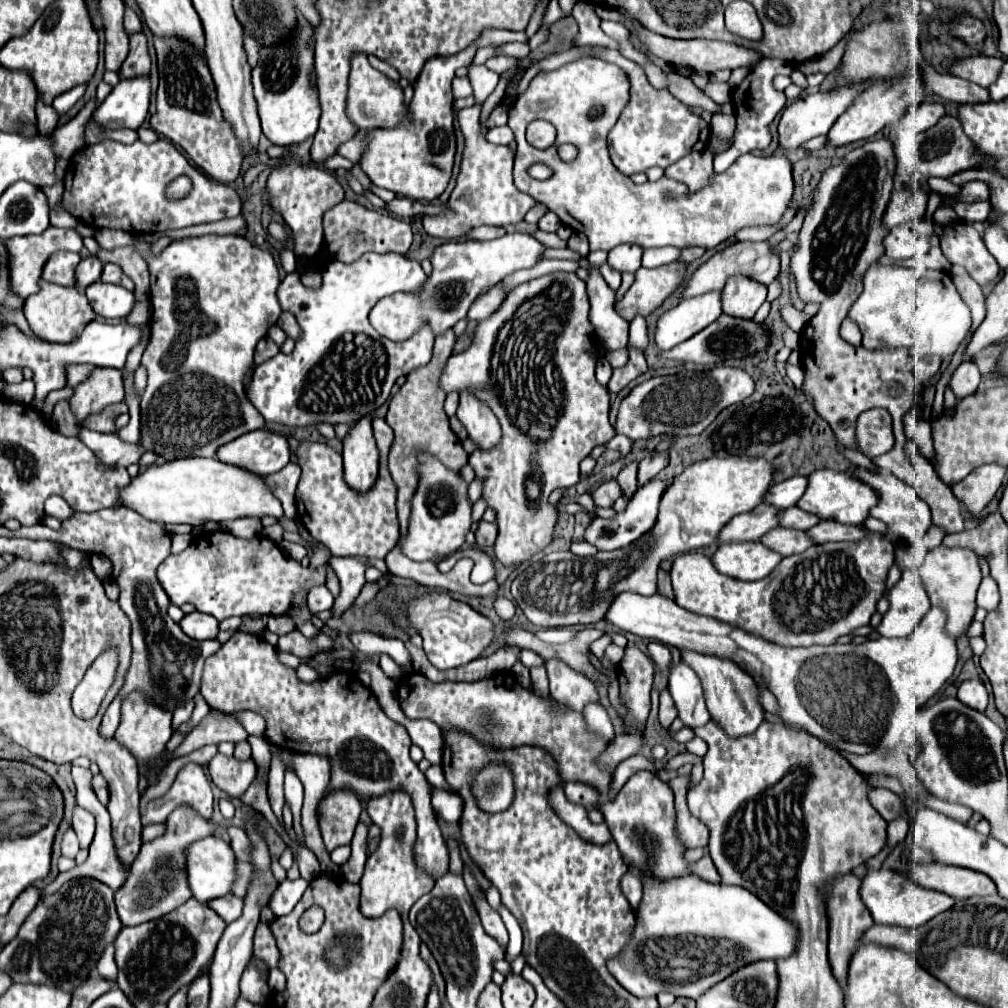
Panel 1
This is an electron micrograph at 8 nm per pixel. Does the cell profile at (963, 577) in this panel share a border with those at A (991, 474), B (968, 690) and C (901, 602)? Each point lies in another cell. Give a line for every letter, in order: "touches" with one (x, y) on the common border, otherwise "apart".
A: apart
B: apart
C: touches (924, 589)

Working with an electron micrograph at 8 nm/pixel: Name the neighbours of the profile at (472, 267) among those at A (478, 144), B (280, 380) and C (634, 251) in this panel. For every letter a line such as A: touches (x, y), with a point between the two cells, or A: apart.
A: touches (457, 239)
B: touches (415, 331)
C: apart

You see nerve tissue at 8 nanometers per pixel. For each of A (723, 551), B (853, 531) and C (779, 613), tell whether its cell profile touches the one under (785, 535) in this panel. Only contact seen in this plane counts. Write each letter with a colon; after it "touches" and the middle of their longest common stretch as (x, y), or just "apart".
A: touches (771, 548)
B: touches (809, 538)
C: touches (798, 552)

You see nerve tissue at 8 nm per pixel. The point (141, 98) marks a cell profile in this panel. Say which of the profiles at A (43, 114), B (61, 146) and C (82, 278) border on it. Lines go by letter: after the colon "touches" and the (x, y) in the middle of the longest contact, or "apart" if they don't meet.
A: apart
B: touches (93, 111)
C: apart

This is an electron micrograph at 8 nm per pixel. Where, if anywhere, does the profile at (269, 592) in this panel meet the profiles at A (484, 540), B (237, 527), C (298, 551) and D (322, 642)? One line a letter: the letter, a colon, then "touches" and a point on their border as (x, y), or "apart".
A: apart
B: touches (240, 536)
C: touches (288, 554)
D: touches (305, 636)

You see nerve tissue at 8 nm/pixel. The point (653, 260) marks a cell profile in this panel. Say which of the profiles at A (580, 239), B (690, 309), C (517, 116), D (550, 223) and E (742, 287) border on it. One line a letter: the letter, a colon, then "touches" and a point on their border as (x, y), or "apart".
A: apart
B: apart
C: touches (662, 246)
D: apart
E: apart

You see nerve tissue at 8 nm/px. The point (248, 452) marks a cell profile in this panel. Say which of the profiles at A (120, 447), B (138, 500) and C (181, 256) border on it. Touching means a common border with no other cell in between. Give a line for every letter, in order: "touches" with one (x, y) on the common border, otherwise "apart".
A: apart
B: touches (240, 467)
C: touches (237, 437)

